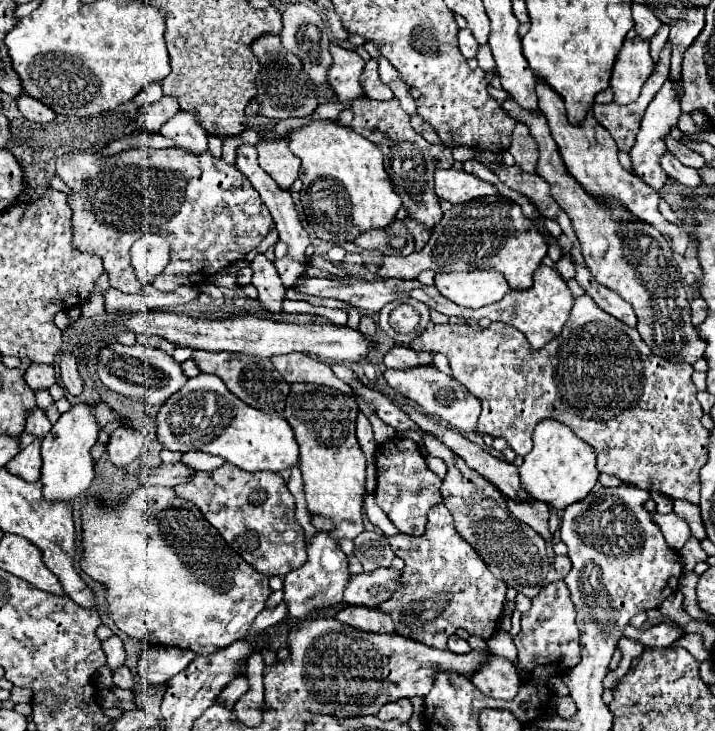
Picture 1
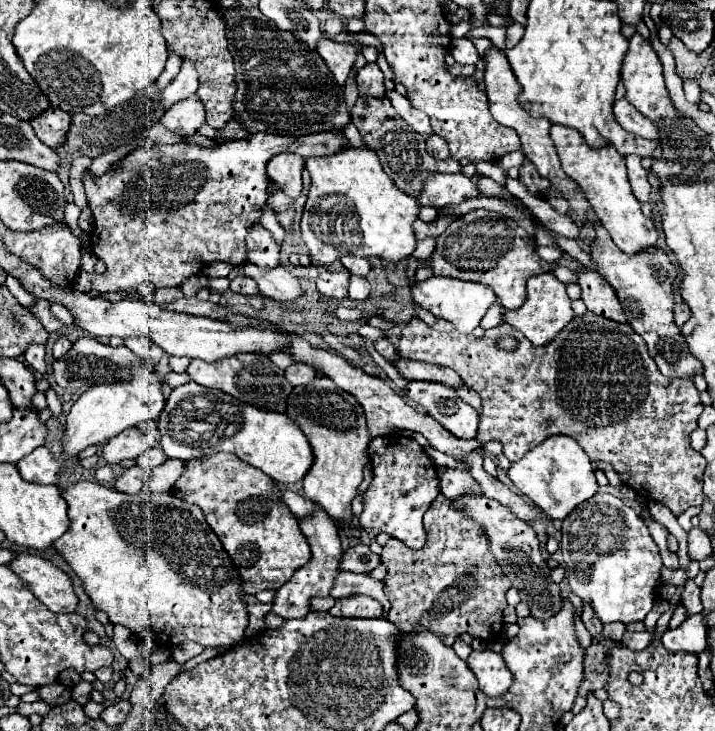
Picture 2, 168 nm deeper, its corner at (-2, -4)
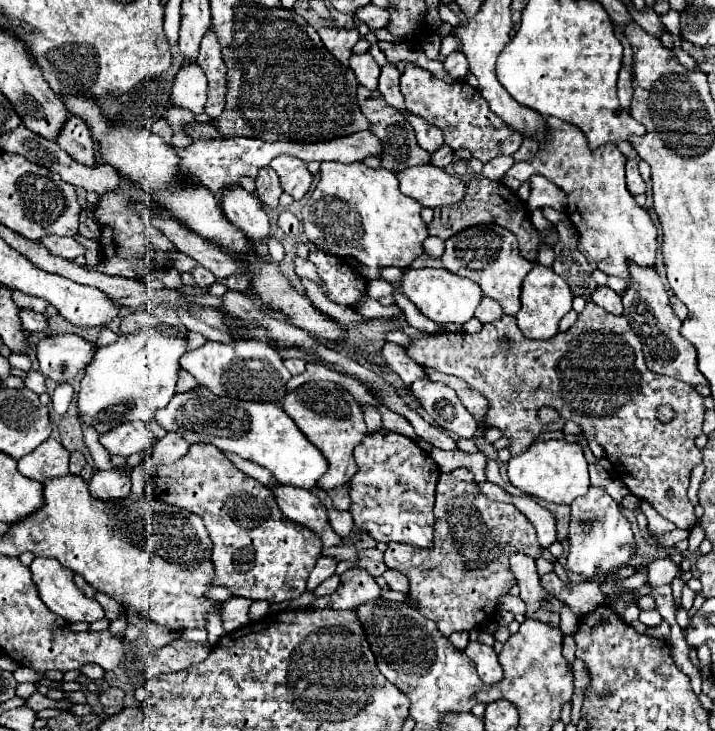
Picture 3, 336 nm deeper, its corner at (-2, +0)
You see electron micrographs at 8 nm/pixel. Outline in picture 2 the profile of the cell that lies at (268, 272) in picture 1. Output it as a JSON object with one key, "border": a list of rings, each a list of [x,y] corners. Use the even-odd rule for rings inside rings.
{"border":[[[261,225],[253,227],[247,237],[247,259],[249,263],[257,263],[257,267],[265,271],[279,267],[279,247],[271,233]]]}

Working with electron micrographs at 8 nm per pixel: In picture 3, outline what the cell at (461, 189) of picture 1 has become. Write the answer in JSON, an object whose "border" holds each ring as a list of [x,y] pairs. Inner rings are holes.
{"border":[[[435,165],[409,167],[399,171],[397,179],[403,195],[413,197],[423,207],[431,209],[457,203],[465,195],[465,183]]]}

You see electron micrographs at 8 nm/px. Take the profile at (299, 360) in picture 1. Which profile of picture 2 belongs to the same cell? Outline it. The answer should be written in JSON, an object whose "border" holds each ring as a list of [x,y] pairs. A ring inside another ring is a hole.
{"border":[[[295,363],[295,365],[285,369],[285,377],[289,379],[289,383],[293,387],[297,387],[297,385],[303,385],[303,383],[311,383],[313,377],[315,377],[315,369],[309,367],[309,365],[303,365],[303,363]]]}

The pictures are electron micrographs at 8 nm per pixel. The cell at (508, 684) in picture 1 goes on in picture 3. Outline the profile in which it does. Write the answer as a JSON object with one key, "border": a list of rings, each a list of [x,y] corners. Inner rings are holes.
{"border":[[[471,641],[467,647],[465,647],[465,653],[473,659],[475,667],[477,667],[477,673],[481,677],[483,683],[487,685],[493,685],[497,681],[503,679],[503,669],[497,661],[497,653],[493,647],[487,647],[479,641]]]}

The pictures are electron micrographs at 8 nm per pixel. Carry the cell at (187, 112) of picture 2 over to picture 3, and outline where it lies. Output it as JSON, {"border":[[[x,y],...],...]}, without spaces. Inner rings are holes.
{"border":[[[185,65],[177,71],[173,81],[173,93],[171,99],[175,107],[189,109],[193,113],[201,113],[207,101],[207,79],[199,65]]]}

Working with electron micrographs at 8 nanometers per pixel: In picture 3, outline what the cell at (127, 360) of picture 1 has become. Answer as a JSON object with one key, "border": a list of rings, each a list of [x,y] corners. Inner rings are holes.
{"border":[[[53,335],[37,343],[35,355],[39,371],[55,383],[65,383],[85,371],[93,359],[95,347],[79,335]]]}

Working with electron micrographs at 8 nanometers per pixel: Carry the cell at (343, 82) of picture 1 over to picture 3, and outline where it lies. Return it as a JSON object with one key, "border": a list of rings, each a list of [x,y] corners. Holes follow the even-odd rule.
{"border":[[[323,27],[317,31],[325,43],[325,47],[331,51],[335,59],[339,59],[345,67],[349,65],[349,57],[353,53],[355,43],[361,39],[357,29],[333,29],[333,27]]]}

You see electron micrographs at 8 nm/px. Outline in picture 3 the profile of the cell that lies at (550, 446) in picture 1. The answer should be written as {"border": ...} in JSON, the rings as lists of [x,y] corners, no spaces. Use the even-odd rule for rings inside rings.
{"border":[[[551,439],[543,443],[535,443],[529,447],[525,453],[511,457],[507,463],[507,475],[509,483],[523,493],[537,495],[543,501],[549,503],[567,503],[571,505],[577,497],[585,495],[589,491],[589,471],[587,471],[587,461],[579,445],[567,443],[565,439]]]}

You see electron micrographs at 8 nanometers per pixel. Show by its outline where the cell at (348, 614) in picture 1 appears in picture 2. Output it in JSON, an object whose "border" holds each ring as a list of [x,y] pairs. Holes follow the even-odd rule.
{"border":[[[353,595],[347,599],[337,599],[337,603],[329,609],[329,613],[335,617],[371,619],[371,617],[383,617],[383,607],[367,595]]]}

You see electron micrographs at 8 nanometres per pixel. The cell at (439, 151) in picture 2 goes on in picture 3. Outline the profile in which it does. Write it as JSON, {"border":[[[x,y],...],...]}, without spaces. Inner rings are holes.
{"border":[[[443,145],[439,151],[435,151],[435,153],[431,155],[431,163],[437,165],[439,169],[445,169],[451,161],[453,161],[453,149],[447,147],[447,145]]]}

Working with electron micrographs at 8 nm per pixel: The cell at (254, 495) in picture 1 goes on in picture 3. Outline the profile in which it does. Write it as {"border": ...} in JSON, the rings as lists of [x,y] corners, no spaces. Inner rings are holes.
{"border":[[[195,443],[189,447],[185,457],[165,465],[153,465],[147,457],[145,471],[145,495],[149,499],[177,505],[203,519],[207,533],[213,541],[213,585],[227,587],[233,593],[233,597],[247,597],[253,601],[263,599],[269,603],[291,601],[305,593],[307,577],[313,569],[313,563],[317,563],[323,551],[321,539],[317,539],[317,535],[311,529],[285,519],[275,503],[273,491],[241,473],[237,467],[233,467],[233,463],[221,451],[217,451],[217,447]]]}

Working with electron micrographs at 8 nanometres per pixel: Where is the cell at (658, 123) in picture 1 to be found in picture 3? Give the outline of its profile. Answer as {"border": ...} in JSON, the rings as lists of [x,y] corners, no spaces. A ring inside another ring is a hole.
{"border":[[[627,159],[627,189],[637,195],[637,193],[645,193],[645,181],[639,175],[637,169],[637,161],[635,159]]]}

